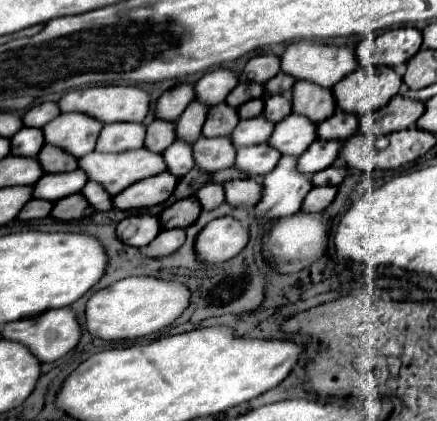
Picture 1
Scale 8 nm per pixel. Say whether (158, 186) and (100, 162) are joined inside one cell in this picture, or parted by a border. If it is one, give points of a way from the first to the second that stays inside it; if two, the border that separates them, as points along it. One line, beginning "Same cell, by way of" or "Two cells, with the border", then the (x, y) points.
Two cells, with the border (113, 196), (122, 193), (127, 187), (139, 181), (146, 180), (147, 177), (158, 176), (159, 173), (167, 170)

